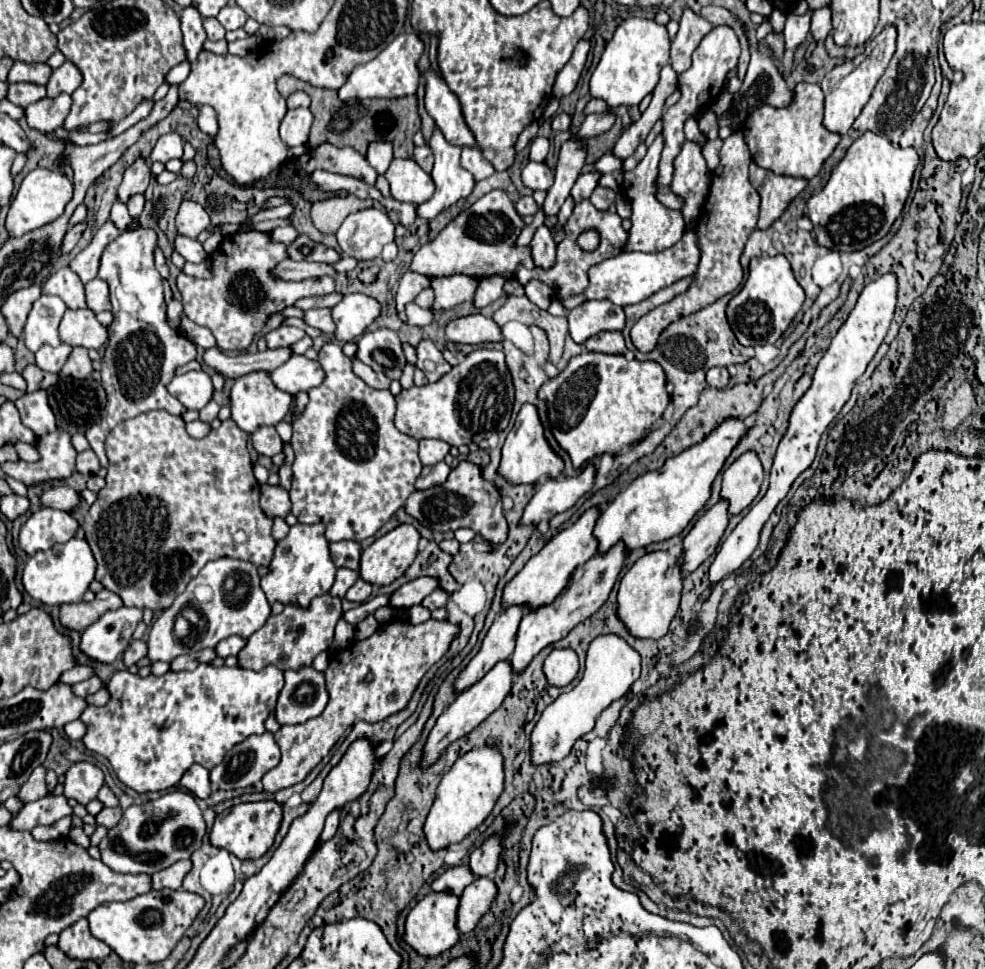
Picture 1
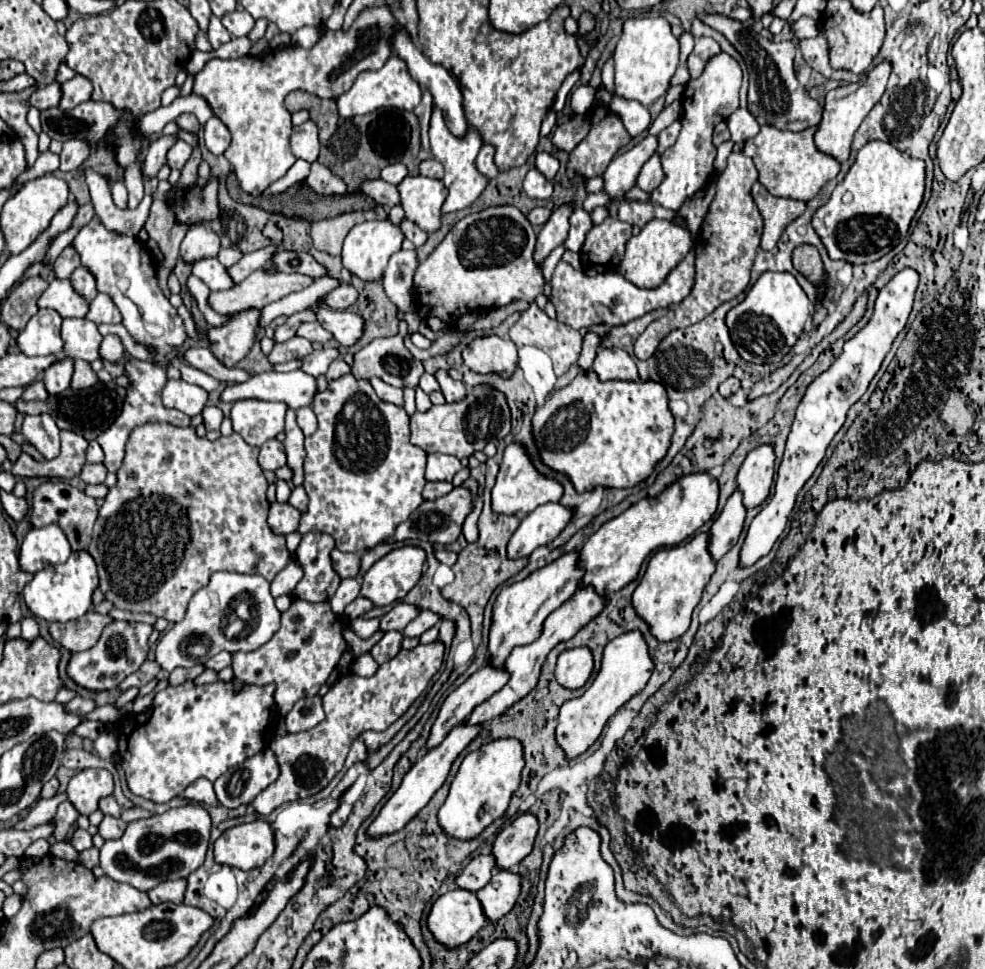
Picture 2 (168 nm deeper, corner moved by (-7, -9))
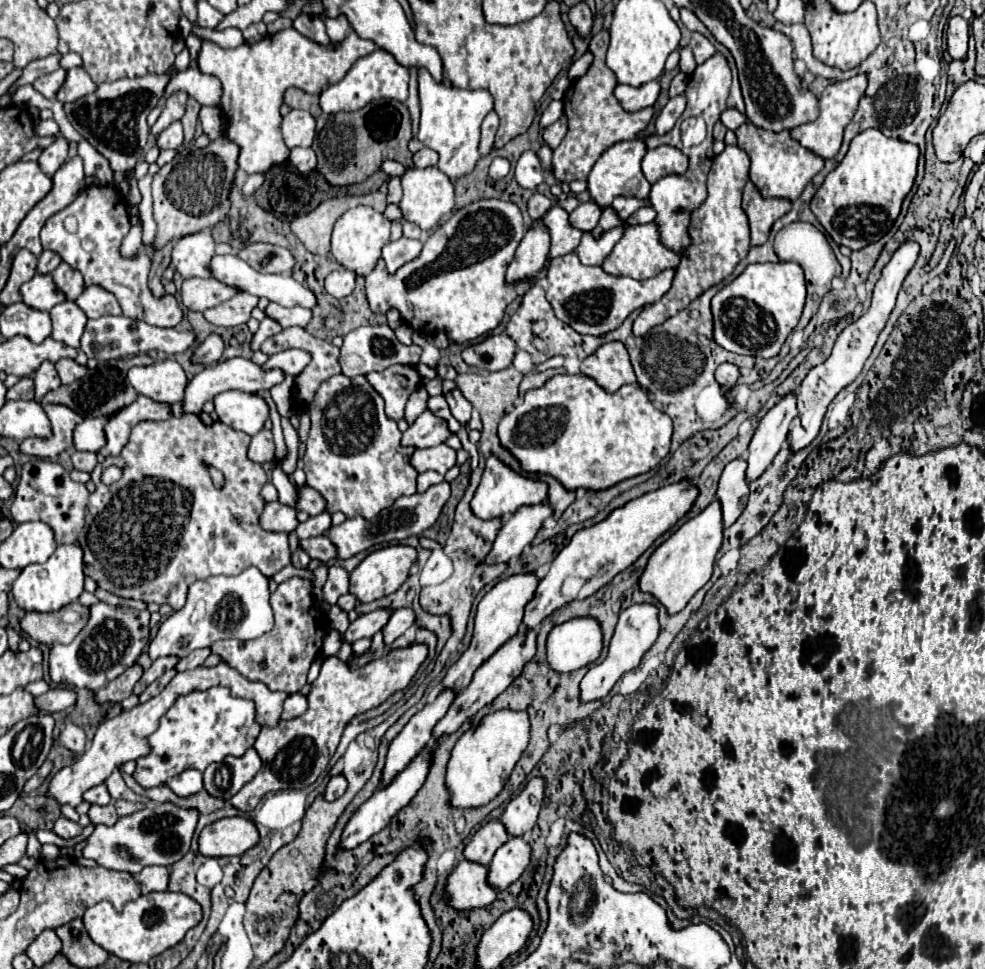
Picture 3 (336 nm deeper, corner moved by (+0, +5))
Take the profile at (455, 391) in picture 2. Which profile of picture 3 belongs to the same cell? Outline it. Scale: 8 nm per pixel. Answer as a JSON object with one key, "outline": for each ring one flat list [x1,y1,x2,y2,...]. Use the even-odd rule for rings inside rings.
{"outline":[[456,388,454,392,446,394,446,402,448,402,448,406,450,406,452,416,454,416,464,428,468,428,470,414,472,414,472,406,470,406,470,402,462,396,462,392]]}

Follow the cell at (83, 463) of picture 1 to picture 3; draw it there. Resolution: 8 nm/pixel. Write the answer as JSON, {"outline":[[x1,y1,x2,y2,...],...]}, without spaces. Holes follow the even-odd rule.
{"outline":[[74,450,72,452,72,464,74,464,76,470,92,472,94,466,96,466,96,454,94,452,78,452,78,450]]}

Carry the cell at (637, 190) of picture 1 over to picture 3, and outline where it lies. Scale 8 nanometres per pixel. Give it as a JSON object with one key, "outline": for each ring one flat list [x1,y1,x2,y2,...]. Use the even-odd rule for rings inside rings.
{"outline":[[654,222,650,224,638,224,638,226,626,226,624,236,614,246,612,254,604,260,602,270,612,276,628,276,634,280,648,280,656,274,660,274,666,268,676,268,680,264,680,256,666,246,660,244,660,234]]}

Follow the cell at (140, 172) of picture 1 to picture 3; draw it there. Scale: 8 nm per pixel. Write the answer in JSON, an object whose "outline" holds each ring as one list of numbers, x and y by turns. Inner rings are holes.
{"outline":[[174,92,172,96,168,96,164,100,164,110,158,118,158,122,150,128,154,134,160,134,166,126,170,126,174,120,180,120,184,116,184,108,186,108,186,100,188,94,186,92]]}

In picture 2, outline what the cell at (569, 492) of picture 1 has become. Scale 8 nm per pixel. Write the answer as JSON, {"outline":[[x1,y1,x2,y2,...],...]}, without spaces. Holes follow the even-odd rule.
{"outline":[[561,502,537,506,531,514,521,520,517,532,509,540,507,556,523,558,529,556,535,548,549,544,573,520,573,514,573,508,567,508]]}

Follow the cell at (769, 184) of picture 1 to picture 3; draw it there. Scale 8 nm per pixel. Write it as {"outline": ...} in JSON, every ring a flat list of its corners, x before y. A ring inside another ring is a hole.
{"outline":[[752,182,744,186,744,196,742,196,742,208,748,216,750,222,750,238,752,246,760,246,768,240,772,224,790,212,792,202,782,200,782,198,762,198,760,192]]}

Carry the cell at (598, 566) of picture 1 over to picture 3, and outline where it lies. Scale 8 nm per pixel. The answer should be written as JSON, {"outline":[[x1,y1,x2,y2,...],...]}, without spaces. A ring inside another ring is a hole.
{"outline":[[532,630,532,632,518,632,514,638,510,638,502,648,498,648,498,650,474,672,470,686,468,686,466,690,462,690,462,692,454,698,454,702,452,702,452,706,448,708,446,716,434,726,432,736,438,740,438,738,442,738,442,736,454,734,454,732,456,732,466,720,470,720,480,708,484,708,484,706,490,704,498,694,502,694,504,688,506,688,508,684,512,684,512,680,514,680,516,676,522,674,524,664,526,664,534,654,536,654,536,630]]}

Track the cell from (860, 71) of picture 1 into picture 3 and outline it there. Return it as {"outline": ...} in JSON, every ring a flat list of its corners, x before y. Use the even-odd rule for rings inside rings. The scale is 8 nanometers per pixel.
{"outline":[[858,74,850,80,830,83,830,86,822,92,822,98,820,98,820,116,818,116,818,120,790,130,792,138,796,142,800,142,806,150,814,152,816,156,820,156,824,160,834,158,840,150,840,144,842,144,842,132,848,126,848,122,852,120,852,116,858,108,858,100,862,98,864,90,866,90,866,76,864,74]]}

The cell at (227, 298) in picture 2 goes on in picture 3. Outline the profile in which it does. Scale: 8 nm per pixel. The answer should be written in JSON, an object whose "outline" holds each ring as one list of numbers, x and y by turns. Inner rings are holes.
{"outline":[[190,278,182,282,180,288,180,302,188,310,204,312,206,308,214,308,222,304,224,300,230,300,234,294,238,294,236,288,230,288,226,284,220,284,216,278]]}

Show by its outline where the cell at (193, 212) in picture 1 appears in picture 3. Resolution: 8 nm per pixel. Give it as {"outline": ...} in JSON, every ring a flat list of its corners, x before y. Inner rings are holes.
{"outline":[[208,230,198,234,184,236,176,240,172,250,172,266,174,270,186,278,212,278,210,260,214,256,214,240]]}

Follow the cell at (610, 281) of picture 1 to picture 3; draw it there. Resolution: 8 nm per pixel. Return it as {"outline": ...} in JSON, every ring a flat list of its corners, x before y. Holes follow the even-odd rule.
{"outline":[[564,254,550,262,546,298,558,320,572,326,578,334,604,336,616,330,634,310,658,302,672,284,674,270,664,270,648,280,634,280,626,276,610,276,600,266,584,266,578,256]]}

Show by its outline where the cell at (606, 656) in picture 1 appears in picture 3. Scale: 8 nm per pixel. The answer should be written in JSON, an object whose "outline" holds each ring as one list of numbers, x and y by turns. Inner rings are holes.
{"outline":[[632,604,626,608,616,624,616,632,612,636,610,648,608,648,608,658,602,664,596,664,588,670,588,674,580,682,580,696,584,702,590,700,600,700,608,696,612,686,618,682,618,678,634,668,638,668,642,656,650,650,650,646,656,642,656,636,660,634,660,622,658,622,658,608,654,604]]}

